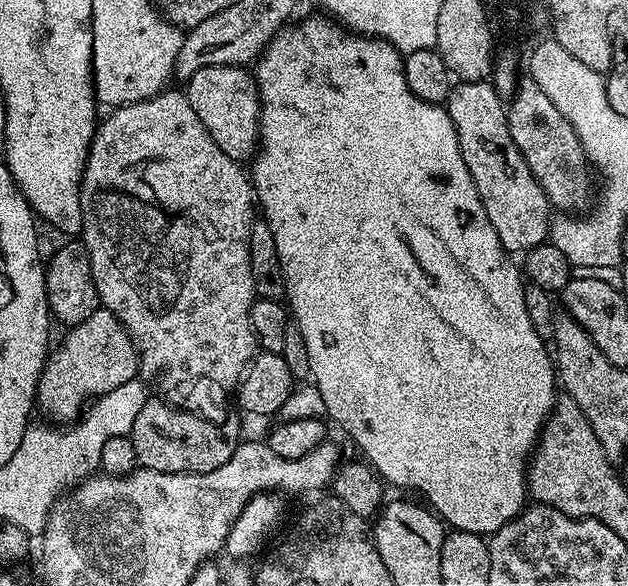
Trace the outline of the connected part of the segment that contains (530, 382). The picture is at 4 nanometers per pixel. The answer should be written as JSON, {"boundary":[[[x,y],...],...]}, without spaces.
{"boundary":[[[319,17],[285,25],[269,40],[254,66],[256,86],[260,89],[260,137],[250,177],[255,201],[259,209],[260,206],[264,209],[263,221],[274,232],[274,244],[284,273],[286,306],[291,321],[296,322],[306,342],[310,378],[318,392],[322,392],[322,400],[326,400],[326,415],[352,437],[353,444],[364,453],[361,454],[363,461],[389,487],[417,490],[419,497],[452,530],[491,536],[502,524],[519,516],[529,497],[529,459],[544,423],[554,413],[558,393],[554,358],[546,339],[538,336],[534,324],[530,324],[521,267],[512,263],[513,255],[498,240],[498,232],[494,232],[494,224],[486,216],[470,168],[462,160],[458,132],[447,109],[435,102],[418,100],[410,92],[403,57],[390,43],[383,38],[355,33],[331,17]]]}

